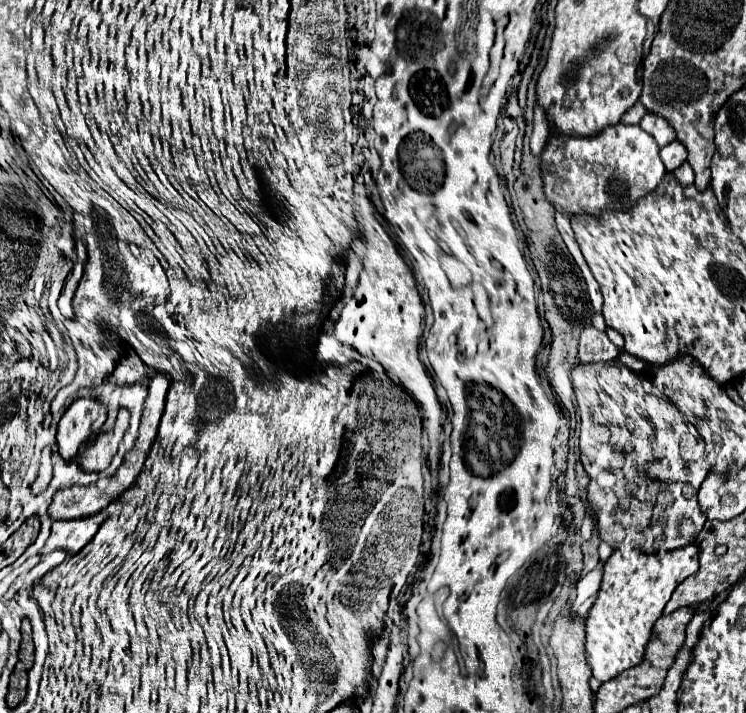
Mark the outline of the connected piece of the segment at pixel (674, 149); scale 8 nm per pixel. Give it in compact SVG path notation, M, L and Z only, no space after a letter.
M674 140L672 144L668 144L660 150L660 156L662 156L666 170L676 170L680 164L686 162L686 148L684 148L682 142Z

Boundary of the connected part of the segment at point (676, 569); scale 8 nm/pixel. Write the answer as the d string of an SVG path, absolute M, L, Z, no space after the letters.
M622 542L622 548L616 548L612 556L604 564L604 580L602 588L598 592L598 598L586 618L586 662L592 668L592 674L598 682L608 682L616 678L620 672L638 666L644 660L644 650L652 634L654 622L662 616L662 610L666 602L670 600L676 586L692 576L698 570L698 548L694 544L688 544L684 548L672 550L672 552L654 552L644 554L642 550L636 550L632 544Z

